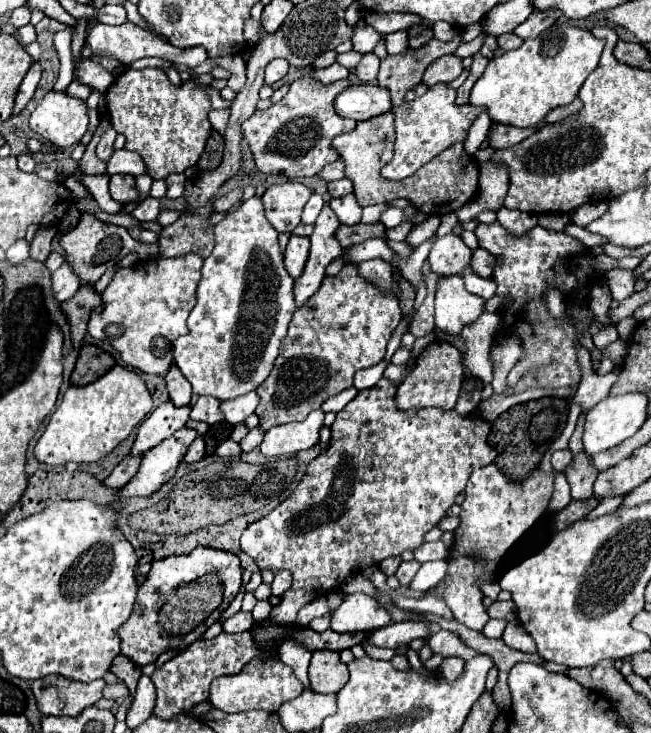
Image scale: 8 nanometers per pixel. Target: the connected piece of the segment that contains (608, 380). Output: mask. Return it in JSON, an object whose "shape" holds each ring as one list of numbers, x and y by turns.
{"shape":[[580,347,577,356,582,376,573,402,581,404,583,410,591,410,609,394,609,388,617,380,621,368,615,366,609,374,599,376,592,368,590,352,586,348]]}

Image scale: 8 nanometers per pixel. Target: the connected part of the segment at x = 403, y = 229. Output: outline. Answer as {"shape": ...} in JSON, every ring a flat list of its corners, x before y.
{"shape":[[402,222,395,228,388,229,386,232,387,238,393,241,405,241,408,233,413,228,412,222]]}

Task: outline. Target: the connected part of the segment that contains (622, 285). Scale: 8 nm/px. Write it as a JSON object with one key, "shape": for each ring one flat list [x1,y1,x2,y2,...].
{"shape":[[611,270,611,272,607,272,607,280,609,280,611,296,617,302,621,302,633,294,635,278,633,278,631,270]]}

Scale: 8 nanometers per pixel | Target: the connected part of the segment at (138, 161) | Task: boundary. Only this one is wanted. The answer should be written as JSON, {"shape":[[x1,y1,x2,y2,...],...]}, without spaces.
{"shape":[[115,150,113,160,107,164,107,172,113,174,131,174,136,177,146,173,143,158,131,150]]}

